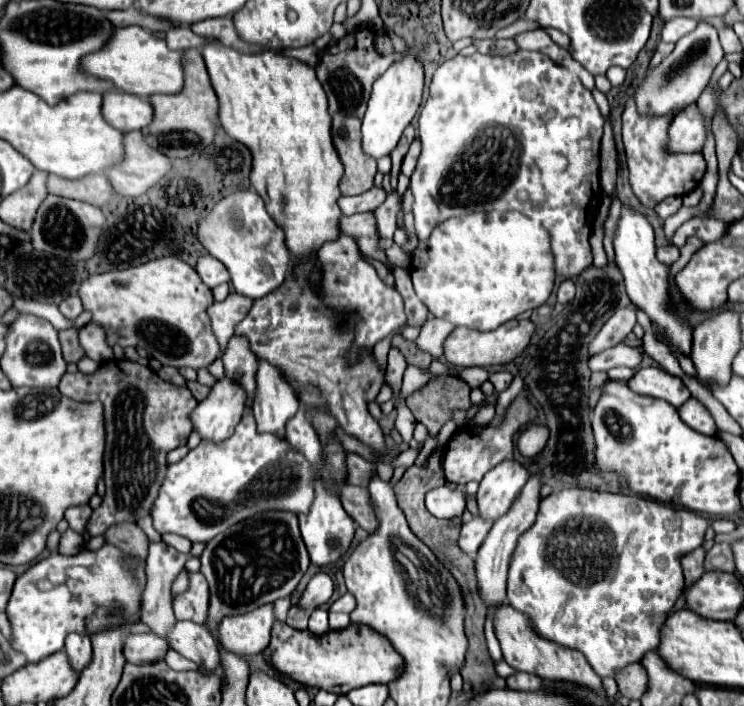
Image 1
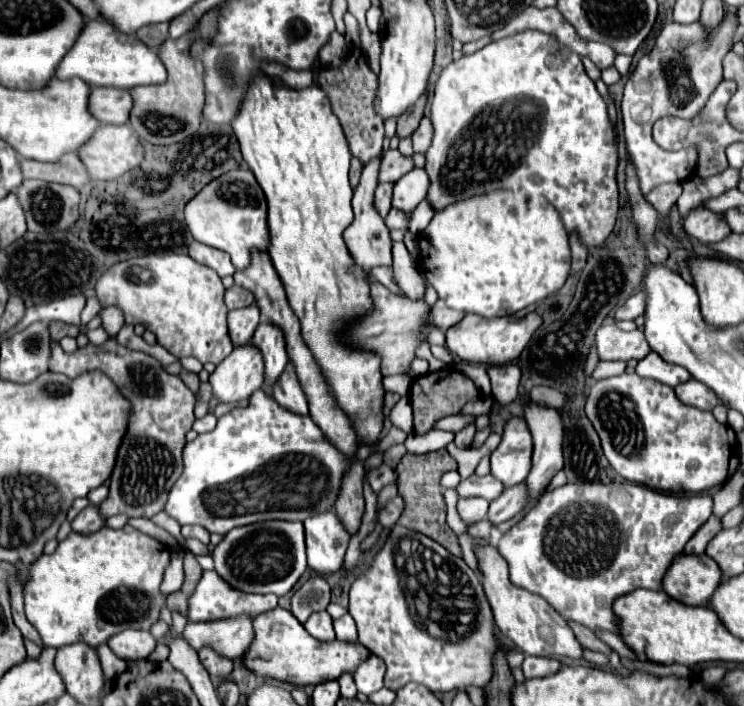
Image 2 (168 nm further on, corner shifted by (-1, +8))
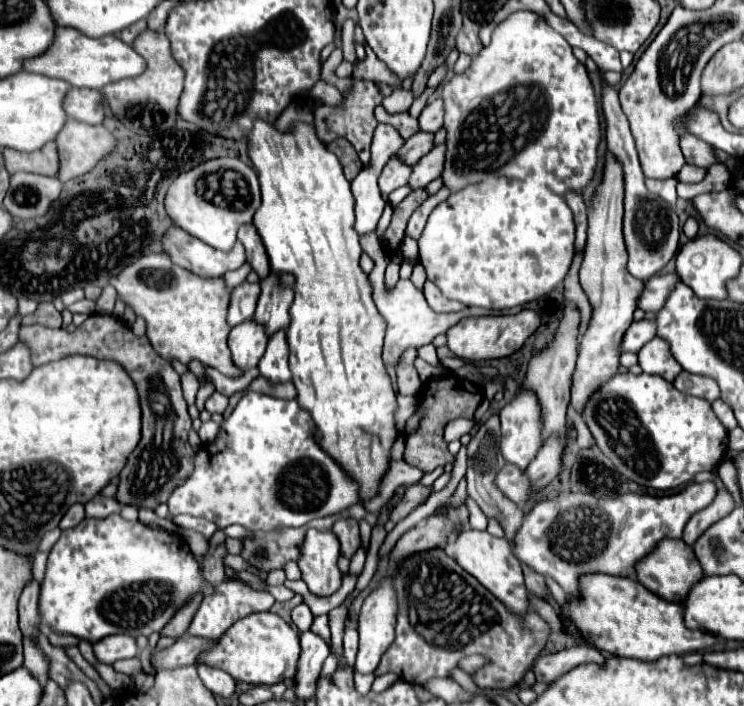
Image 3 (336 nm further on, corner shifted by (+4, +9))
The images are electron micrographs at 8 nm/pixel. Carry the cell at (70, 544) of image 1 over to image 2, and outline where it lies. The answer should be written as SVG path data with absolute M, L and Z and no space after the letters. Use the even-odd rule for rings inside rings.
M96 506L84 508L84 512L72 520L72 532L80 532L80 534L92 534L102 526L104 526L104 520L98 516Z

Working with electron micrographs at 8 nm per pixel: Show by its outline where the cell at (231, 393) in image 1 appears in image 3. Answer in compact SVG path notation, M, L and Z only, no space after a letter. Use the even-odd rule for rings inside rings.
M255 319L235 325L229 333L229 349L231 349L233 361L243 371L259 363L261 355L265 353L265 347L267 347L265 327L261 327L261 323L257 323Z

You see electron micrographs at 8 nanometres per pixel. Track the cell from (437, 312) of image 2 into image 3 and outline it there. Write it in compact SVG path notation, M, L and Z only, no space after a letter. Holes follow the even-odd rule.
M429 279L425 281L425 285L423 285L423 293L425 293L425 299L427 299L427 303L429 303L429 307L433 309L433 311L437 311L437 313L451 313L451 311L461 311L465 305L463 303L459 303L459 301L451 301L451 299L447 299L441 291L439 291L439 287L437 285L433 285Z

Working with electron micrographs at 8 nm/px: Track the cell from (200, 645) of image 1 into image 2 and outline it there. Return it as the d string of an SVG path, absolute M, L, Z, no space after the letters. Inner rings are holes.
M202 646L198 650L198 656L200 656L200 662L208 670L210 676L214 676L214 678L228 678L230 676L230 672L232 672L232 660L222 656L222 654L218 654L214 648Z

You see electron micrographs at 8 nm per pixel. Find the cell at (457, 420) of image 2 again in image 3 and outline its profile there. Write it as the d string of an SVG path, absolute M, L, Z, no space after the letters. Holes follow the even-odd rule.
M565 301L563 317L559 319L557 331L553 335L553 341L549 347L543 347L537 355L531 357L529 367L527 367L527 377L525 377L525 387L533 389L535 395L539 397L541 409L543 409L543 423L545 423L545 437L551 437L555 431L565 429L567 421L567 405L569 405L569 389L571 389L571 375L575 371L575 361L577 361L577 345L579 345L579 323L581 315L579 309L569 305Z

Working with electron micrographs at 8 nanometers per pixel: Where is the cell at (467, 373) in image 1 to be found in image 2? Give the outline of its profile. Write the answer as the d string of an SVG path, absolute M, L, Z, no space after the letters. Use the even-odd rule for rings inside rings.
M462 362L462 364L458 366L458 370L460 370L464 376L468 376L482 394L490 396L490 378L488 378L488 374L486 374L486 366Z

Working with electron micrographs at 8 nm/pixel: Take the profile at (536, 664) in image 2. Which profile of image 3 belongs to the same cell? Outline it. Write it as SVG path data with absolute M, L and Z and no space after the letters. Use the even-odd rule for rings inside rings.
M577 645L553 655L541 655L537 657L535 665L533 665L533 673L537 677L537 681L545 681L551 683L555 679L559 679L561 675L565 675L567 671L571 671L577 665L583 663L603 663L605 657L591 645Z

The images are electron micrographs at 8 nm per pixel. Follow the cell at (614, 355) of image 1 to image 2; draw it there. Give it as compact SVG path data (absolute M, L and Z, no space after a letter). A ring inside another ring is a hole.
M606 318L606 324L596 332L596 354L600 360L642 360L650 354L644 332L622 332L612 318Z

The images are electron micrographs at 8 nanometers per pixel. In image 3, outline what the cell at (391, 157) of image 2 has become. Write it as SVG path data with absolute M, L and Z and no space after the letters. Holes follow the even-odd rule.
M427 131L415 133L413 137L409 137L405 141L405 145L401 147L401 151L397 153L399 159L405 161L405 163L409 163L409 165L415 165L423 155L427 155L433 149L433 139L435 139L433 133L427 133Z

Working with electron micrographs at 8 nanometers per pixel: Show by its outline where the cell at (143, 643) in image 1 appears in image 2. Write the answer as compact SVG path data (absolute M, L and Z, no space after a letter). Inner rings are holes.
M134 628L124 630L124 632L120 632L108 640L110 650L122 660L148 658L154 652L156 644L158 644L158 640L150 632L134 630Z

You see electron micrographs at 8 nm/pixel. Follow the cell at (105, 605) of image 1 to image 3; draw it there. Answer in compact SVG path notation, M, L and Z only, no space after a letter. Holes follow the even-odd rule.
M113 513L105 519L87 517L77 527L61 533L61 539L55 543L47 559L39 611L43 627L51 627L57 633L69 633L91 643L117 633L131 637L149 637L151 633L161 631L173 619L173 615L185 603L189 603L191 597L195 597L197 593L203 593L205 597L213 595L213 589L215 585L205 581L201 565L197 563L181 533L151 529L139 521L133 523L123 519L119 513Z

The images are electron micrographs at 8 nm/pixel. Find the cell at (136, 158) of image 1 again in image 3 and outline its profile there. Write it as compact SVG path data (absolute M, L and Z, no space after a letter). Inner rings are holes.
M67 119L55 137L59 153L57 179L63 183L91 171L95 163L115 149L115 137L103 125L87 125Z

